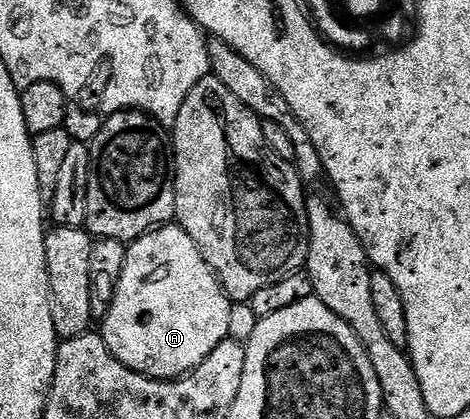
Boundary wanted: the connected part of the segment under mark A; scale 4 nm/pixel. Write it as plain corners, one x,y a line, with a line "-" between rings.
164,226
130,241
121,274
114,281
115,297
107,308
101,335
105,346
129,370
151,380
178,380
195,371
222,340
233,332
233,304
219,282
215,271
207,265
201,250
178,226

